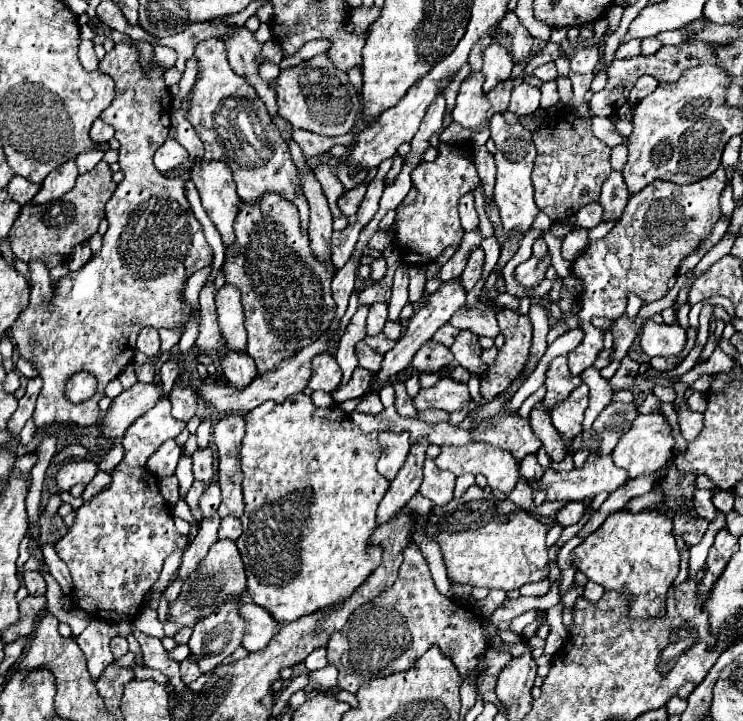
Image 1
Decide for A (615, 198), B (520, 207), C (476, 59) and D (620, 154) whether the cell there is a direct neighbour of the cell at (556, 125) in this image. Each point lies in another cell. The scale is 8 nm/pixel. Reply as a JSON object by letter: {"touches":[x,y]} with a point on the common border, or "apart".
{"A":{"touches":[602,185]},"B":{"touches":[533,165]},"C":"apart","D":{"touches":[609,159]}}

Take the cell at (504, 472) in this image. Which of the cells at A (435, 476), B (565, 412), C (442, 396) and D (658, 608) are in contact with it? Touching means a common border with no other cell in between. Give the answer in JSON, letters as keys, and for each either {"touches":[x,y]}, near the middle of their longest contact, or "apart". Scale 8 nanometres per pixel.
{"A":{"touches":[444,469]},"B":"apart","C":"apart","D":"apart"}

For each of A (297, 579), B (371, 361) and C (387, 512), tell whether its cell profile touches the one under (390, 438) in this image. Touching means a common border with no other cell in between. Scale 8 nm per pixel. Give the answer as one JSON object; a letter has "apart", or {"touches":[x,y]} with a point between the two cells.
{"A":{"touches":[378,461]},"B":"apart","C":{"touches":[402,465]}}

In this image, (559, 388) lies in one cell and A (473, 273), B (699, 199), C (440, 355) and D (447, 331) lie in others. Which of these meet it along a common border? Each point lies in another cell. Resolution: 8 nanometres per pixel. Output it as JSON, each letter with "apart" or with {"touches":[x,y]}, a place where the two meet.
{"A":"apart","B":{"touches":[570,369]},"C":"apart","D":"apart"}

